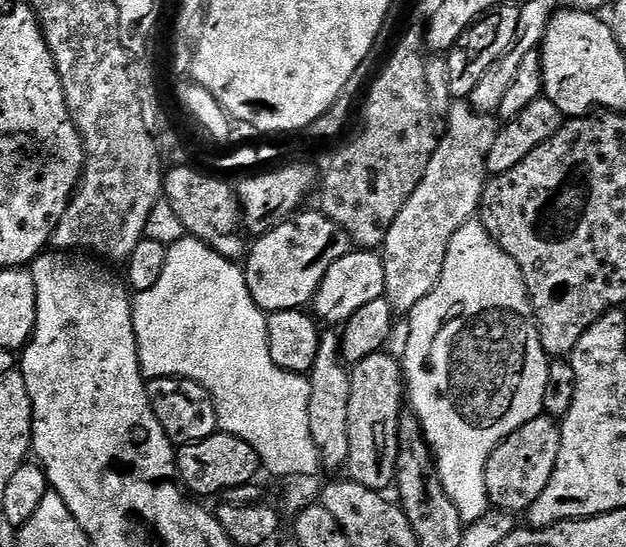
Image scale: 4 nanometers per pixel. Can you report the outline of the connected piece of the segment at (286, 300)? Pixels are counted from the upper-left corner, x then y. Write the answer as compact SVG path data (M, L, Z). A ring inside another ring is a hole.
M295 213L280 225L272 227L268 233L257 235L244 259L248 292L252 292L252 300L267 315L309 307L313 303L314 294L320 288L328 268L332 268L332 264L336 264L340 256L351 253L350 235L344 233L332 220L328 220L325 214L302 213Z

